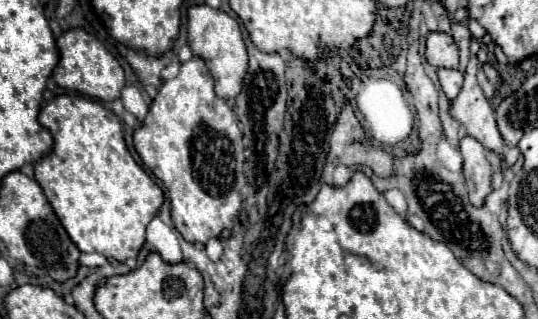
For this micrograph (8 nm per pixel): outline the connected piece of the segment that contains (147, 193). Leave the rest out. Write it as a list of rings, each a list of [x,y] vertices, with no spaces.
[[[68,94],[46,102],[38,114],[38,122],[50,130],[54,146],[34,164],[34,178],[42,186],[70,240],[78,246],[80,252],[98,252],[118,262],[136,258],[140,246],[144,244],[144,230],[148,220],[152,220],[152,216],[162,206],[164,194],[160,186],[130,156],[124,144],[122,124],[100,102],[90,102],[88,98]]]

